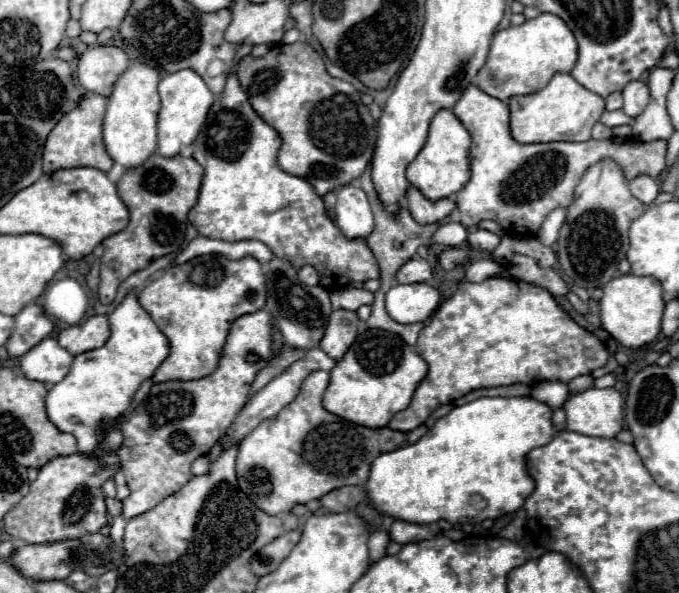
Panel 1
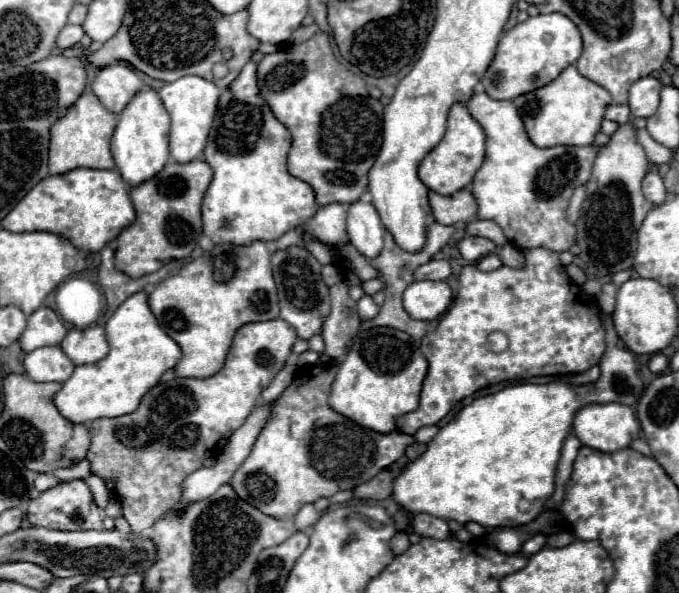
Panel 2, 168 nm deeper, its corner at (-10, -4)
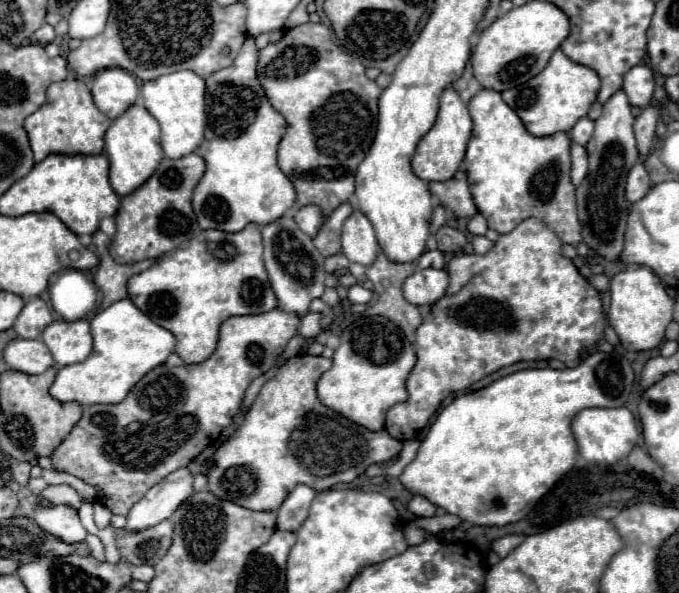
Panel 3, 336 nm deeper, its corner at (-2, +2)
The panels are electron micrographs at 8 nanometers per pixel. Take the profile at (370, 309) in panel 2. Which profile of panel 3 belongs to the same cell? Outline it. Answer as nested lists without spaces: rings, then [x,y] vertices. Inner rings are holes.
[[[353,284],[349,290],[347,290],[347,300],[351,304],[367,304],[371,300],[371,290],[367,290],[365,286],[361,284]]]

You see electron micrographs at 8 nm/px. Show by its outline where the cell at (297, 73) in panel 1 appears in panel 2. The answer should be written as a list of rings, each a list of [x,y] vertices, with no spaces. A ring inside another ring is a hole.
[[[317,32],[311,40],[293,46],[293,52],[277,50],[273,54],[265,54],[257,66],[257,80],[263,100],[267,100],[275,118],[291,132],[293,142],[289,150],[289,172],[315,190],[319,206],[333,202],[351,204],[359,200],[367,190],[367,174],[381,148],[383,104],[367,94],[365,80],[361,76],[345,70],[339,64],[331,50],[329,36]]]

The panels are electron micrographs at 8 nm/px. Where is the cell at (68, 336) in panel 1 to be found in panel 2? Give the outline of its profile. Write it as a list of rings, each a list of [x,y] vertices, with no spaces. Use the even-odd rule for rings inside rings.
[[[89,326],[85,330],[73,328],[61,342],[63,352],[73,360],[73,364],[93,364],[107,356],[107,336],[103,326]]]

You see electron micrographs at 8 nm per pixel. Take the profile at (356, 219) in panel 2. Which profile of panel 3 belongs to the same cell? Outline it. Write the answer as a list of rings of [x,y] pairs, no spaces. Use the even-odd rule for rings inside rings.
[[[355,210],[345,220],[341,242],[343,242],[343,254],[347,256],[349,262],[369,266],[371,262],[375,262],[379,254],[379,244],[377,244],[373,226],[359,210]]]

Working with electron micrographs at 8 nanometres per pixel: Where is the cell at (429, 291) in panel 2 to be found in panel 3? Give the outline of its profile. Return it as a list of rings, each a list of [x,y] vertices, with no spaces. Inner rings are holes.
[[[425,268],[425,270],[417,270],[405,280],[403,294],[407,302],[415,306],[423,306],[439,300],[445,294],[447,286],[449,286],[449,276],[445,270]]]

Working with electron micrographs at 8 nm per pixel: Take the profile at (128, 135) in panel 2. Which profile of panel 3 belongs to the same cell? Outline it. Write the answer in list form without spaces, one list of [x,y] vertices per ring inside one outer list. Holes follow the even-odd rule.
[[[129,106],[117,120],[111,122],[105,134],[105,154],[109,158],[109,182],[117,196],[127,196],[135,186],[147,182],[155,172],[155,166],[163,160],[163,150],[159,144],[159,122],[141,106]]]

